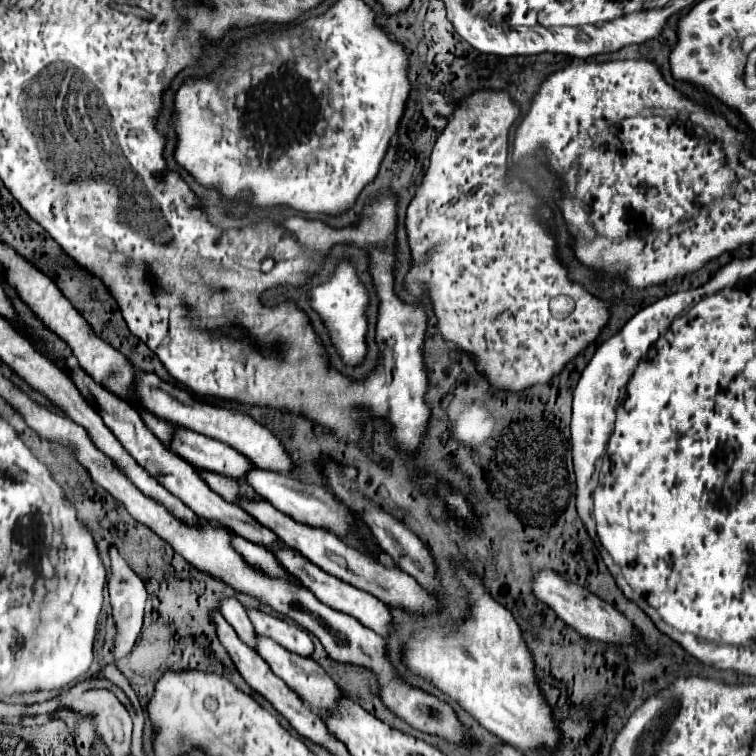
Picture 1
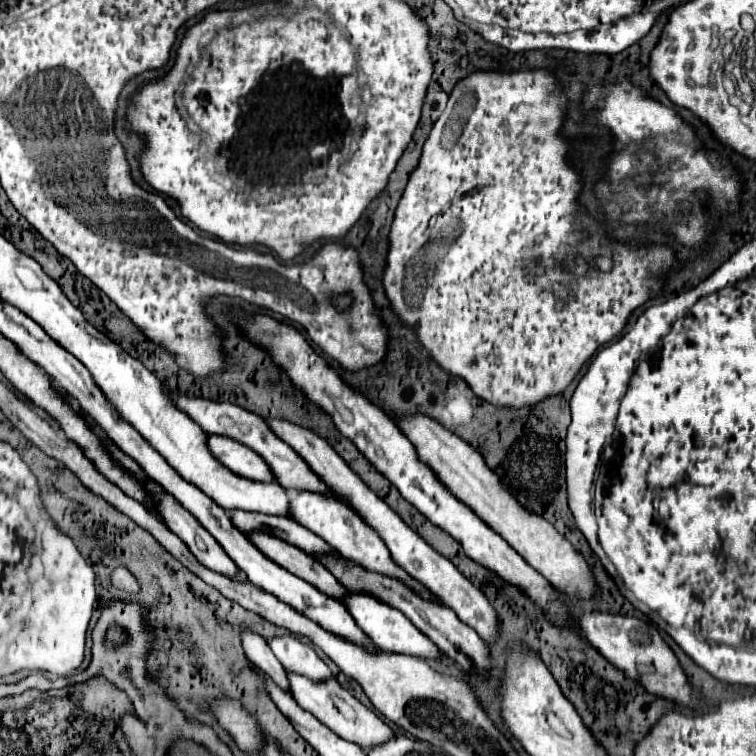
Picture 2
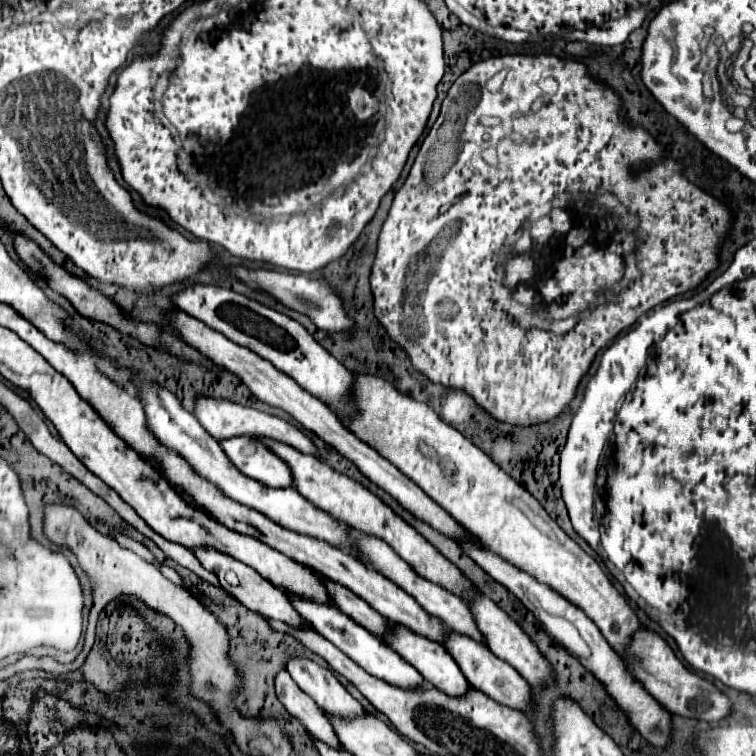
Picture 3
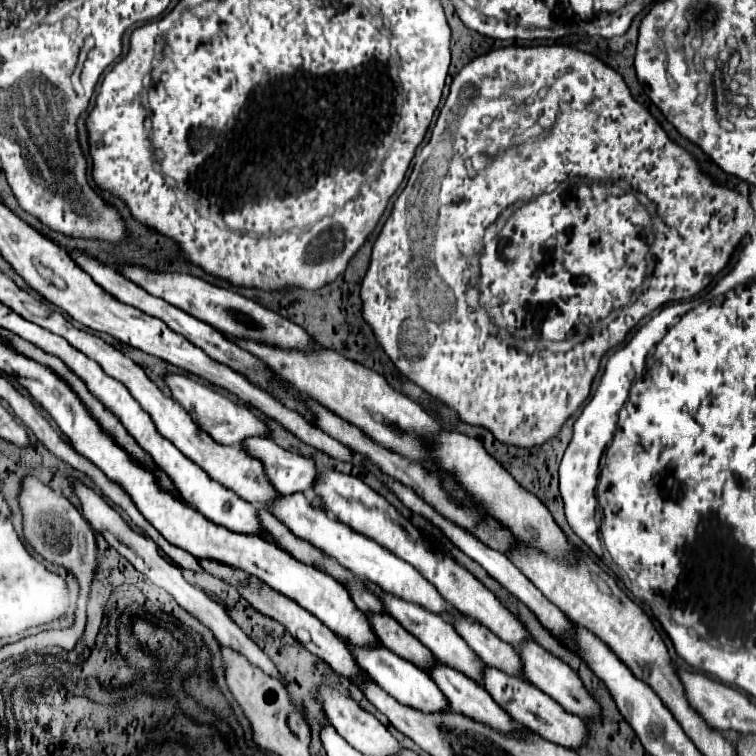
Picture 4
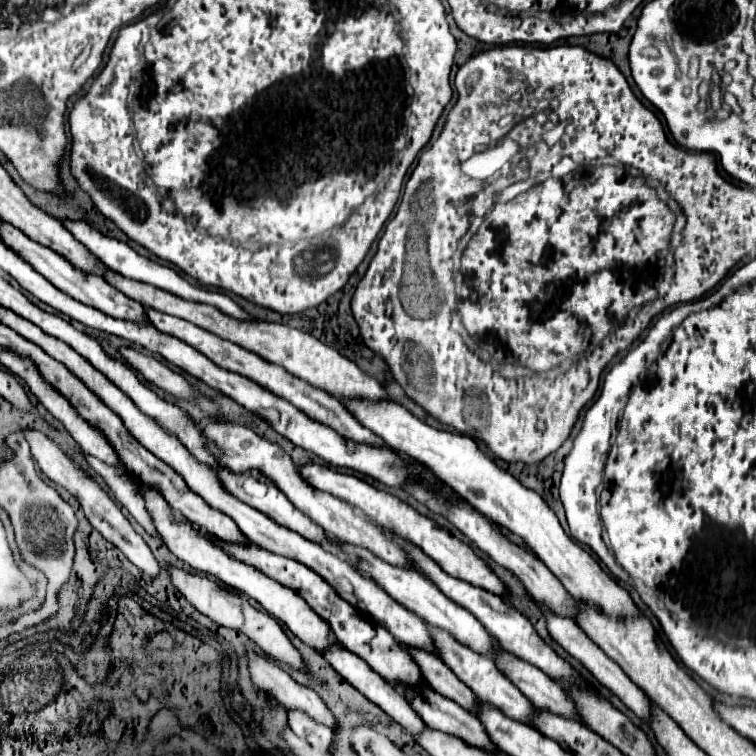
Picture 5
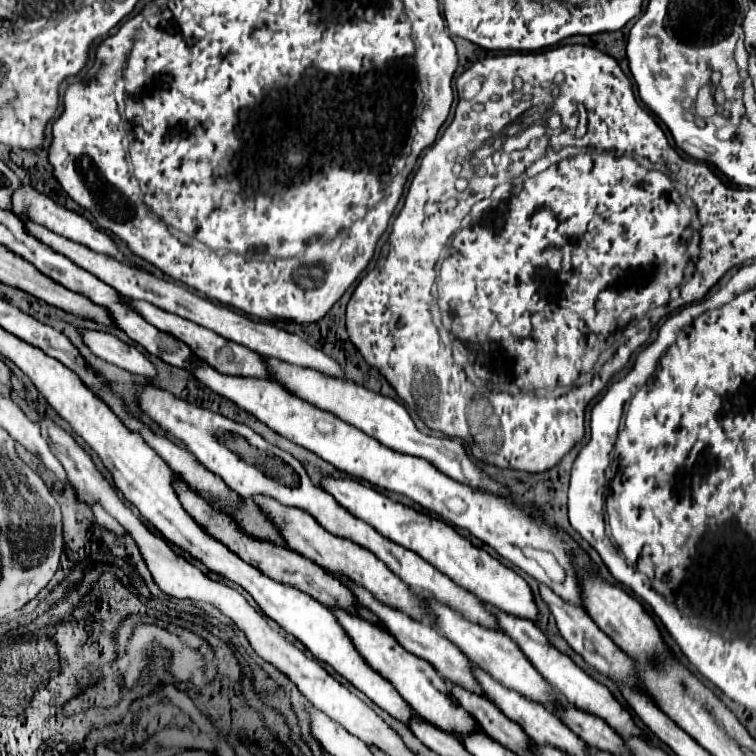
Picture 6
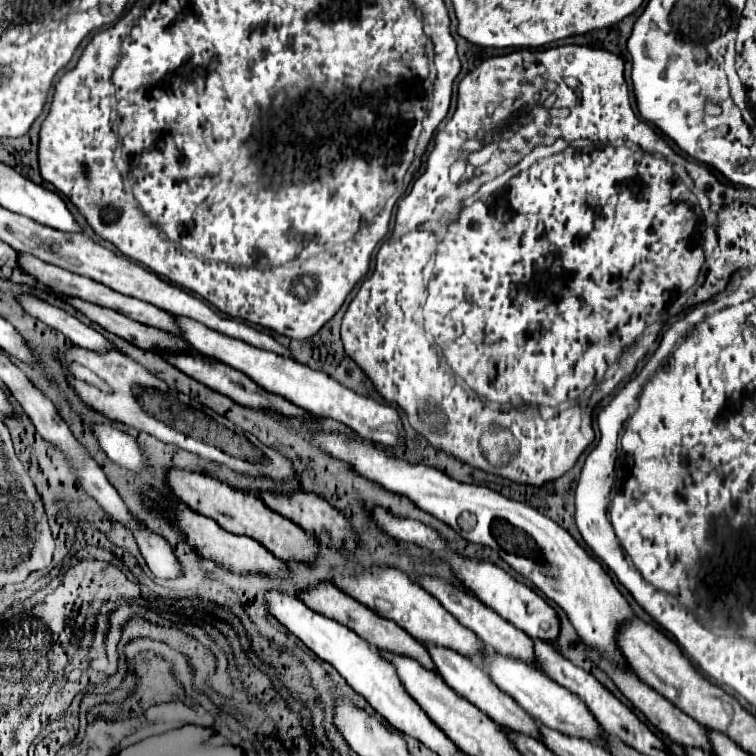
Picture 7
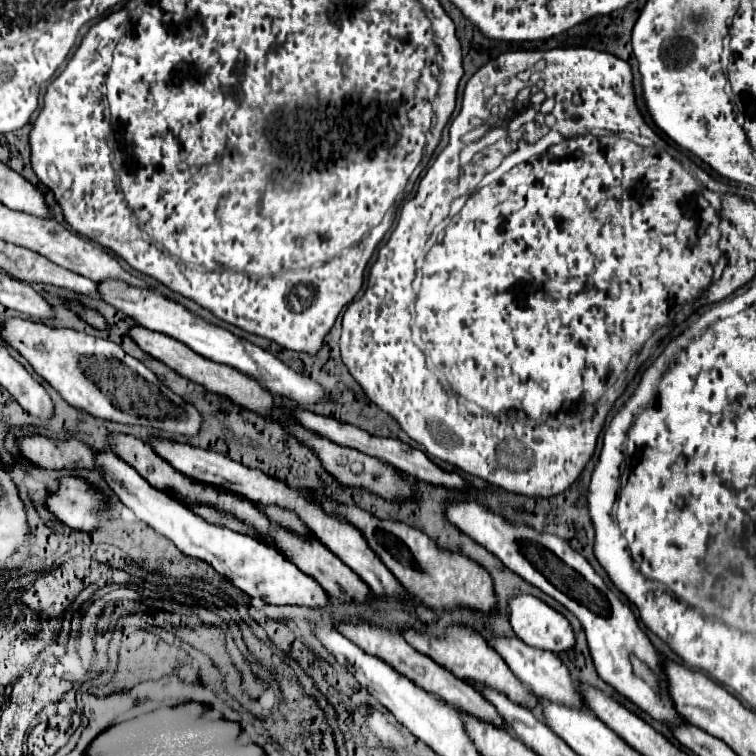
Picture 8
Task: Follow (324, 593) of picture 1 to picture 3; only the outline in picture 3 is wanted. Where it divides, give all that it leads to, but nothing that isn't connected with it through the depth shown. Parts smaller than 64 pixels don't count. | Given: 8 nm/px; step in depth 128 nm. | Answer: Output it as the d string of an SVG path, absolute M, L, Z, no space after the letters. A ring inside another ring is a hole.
M390 622L390 626L386 628L386 632L380 638L386 646L390 646L394 652L398 652L408 664L412 664L424 678L426 682L434 682L434 686L438 686L440 690L448 690L448 694L462 694L462 690L466 690L466 686L470 686L466 682L466 678L462 678L462 672L458 670L458 664L452 660L452 656L442 650L442 646L426 636L420 636L416 632L412 632L410 628Z

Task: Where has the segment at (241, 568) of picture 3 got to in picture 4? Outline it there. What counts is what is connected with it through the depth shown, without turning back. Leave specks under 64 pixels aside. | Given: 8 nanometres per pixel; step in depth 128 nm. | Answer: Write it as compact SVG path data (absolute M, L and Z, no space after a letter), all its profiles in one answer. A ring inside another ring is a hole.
M250 578L250 582L246 582L246 586L236 586L236 590L238 590L238 594L240 594L244 600L248 600L248 604L250 604L254 610L258 610L260 614L266 614L266 616L274 618L276 622L282 622L282 626L284 626L306 650L310 650L314 656L318 656L318 658L322 658L324 662L328 662L338 674L350 678L350 670L358 670L358 668L354 666L354 658L350 658L350 652L346 650L344 642L342 642L328 626L322 626L322 622L318 622L318 618L314 618L308 610L300 608L294 600L290 600L290 598L278 594L276 590L272 590L270 586L266 586L266 584L264 584L262 580L258 580L258 578Z

